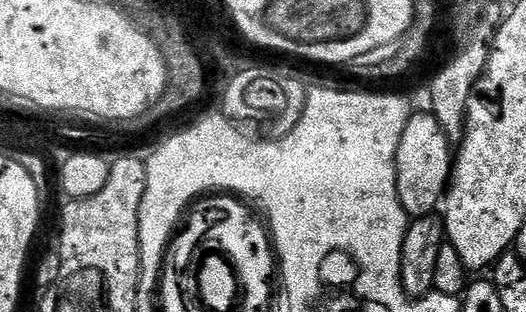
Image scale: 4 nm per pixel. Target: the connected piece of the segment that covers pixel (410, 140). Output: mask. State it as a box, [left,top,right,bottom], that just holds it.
[396,111,454,218]

